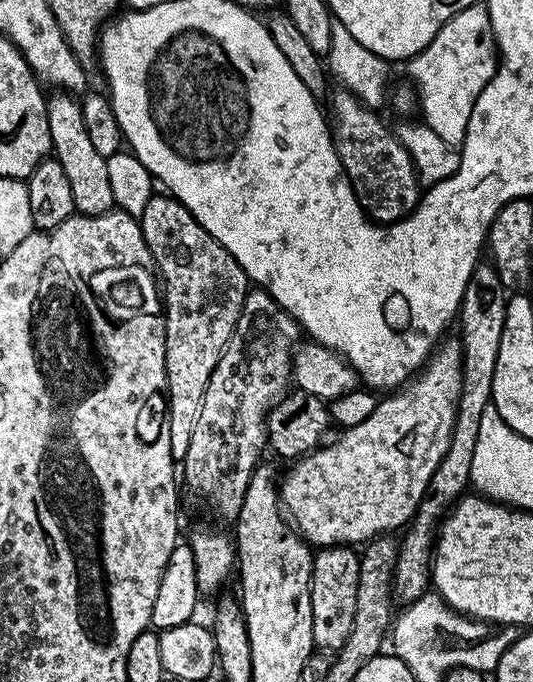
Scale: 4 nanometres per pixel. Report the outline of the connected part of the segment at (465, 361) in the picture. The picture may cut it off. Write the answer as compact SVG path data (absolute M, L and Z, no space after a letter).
M481 262L472 271L470 282L462 294L458 325L458 339L462 350L462 394L458 398L458 410L454 418L454 430L450 434L450 446L430 478L430 486L399 541L398 562L394 566L392 590L401 605L413 604L430 588L430 573L438 525L452 505L470 488L470 466L474 466L474 446L478 443L478 430L482 423L482 410L492 404L494 370L498 366L498 346L502 343L502 326L506 323L506 289L498 278L491 262Z

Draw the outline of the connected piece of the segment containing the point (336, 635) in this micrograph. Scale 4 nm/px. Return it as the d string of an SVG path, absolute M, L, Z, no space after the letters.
M351 547L321 548L312 557L312 643L320 650L339 650L354 626L354 602L358 602L359 555Z

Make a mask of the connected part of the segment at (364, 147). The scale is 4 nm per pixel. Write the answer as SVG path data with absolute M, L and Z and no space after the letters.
M337 87L336 90L336 93L333 91L327 97L329 100L328 104L326 100L326 116L332 130L332 145L338 154L340 164L344 167L348 181L352 183L352 188L356 191L356 197L359 198L364 211L378 224L387 226L396 220L403 220L408 213L415 210L422 195L422 185L416 173L414 161L407 152L406 146L399 141L395 131L391 127L387 128L376 117L378 115L373 109L364 105L355 94L348 92L344 87Z

